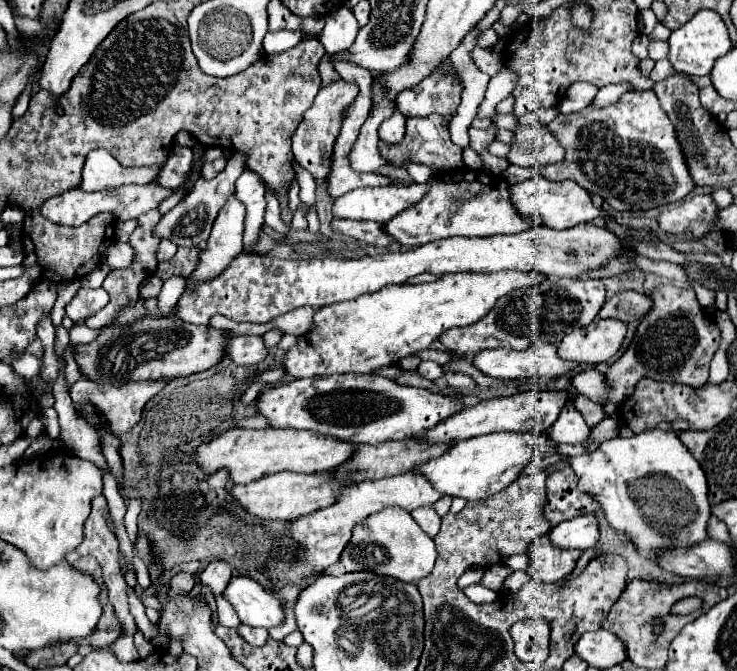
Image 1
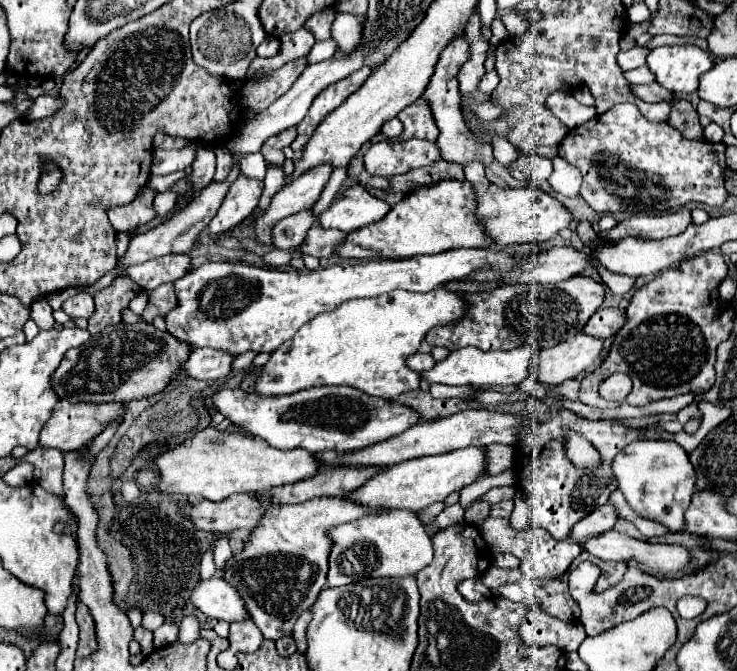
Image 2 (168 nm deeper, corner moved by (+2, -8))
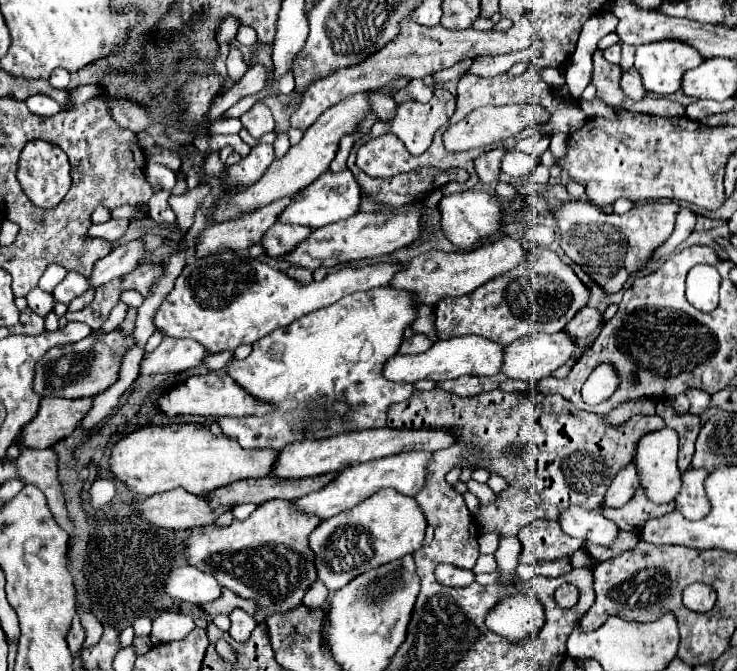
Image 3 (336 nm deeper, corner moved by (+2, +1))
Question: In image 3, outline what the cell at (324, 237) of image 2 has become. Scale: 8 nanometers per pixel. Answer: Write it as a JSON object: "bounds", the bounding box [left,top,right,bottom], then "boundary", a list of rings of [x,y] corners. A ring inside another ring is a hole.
{"bounds":[263,224,313,258],"boundary":[[[275,224],[271,232],[267,232],[267,240],[263,240],[263,246],[267,250],[267,256],[271,258],[283,258],[287,252],[293,252],[303,240],[311,236],[313,228],[299,226],[299,224]]]}

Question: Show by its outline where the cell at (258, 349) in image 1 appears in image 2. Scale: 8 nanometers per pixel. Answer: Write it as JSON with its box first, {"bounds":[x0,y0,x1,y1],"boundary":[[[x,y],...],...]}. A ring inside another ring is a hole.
{"bounds":[181,349,233,379],"boundary":[[[191,349],[181,371],[193,379],[225,379],[231,373],[233,355],[221,353],[217,349]]]}

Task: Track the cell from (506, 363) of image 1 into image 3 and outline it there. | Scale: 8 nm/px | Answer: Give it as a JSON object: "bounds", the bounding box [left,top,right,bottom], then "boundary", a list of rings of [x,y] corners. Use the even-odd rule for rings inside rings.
{"bounds":[383,336,505,382],"boundary":[[[459,336],[459,338],[441,340],[441,342],[433,344],[423,354],[409,354],[409,356],[397,354],[397,356],[393,356],[393,360],[387,360],[383,374],[387,376],[387,380],[395,380],[395,382],[417,382],[421,378],[443,382],[443,380],[465,376],[465,374],[493,376],[493,374],[501,372],[503,354],[505,354],[503,344],[497,344],[497,342],[491,342],[487,338],[479,338],[479,336]]]}

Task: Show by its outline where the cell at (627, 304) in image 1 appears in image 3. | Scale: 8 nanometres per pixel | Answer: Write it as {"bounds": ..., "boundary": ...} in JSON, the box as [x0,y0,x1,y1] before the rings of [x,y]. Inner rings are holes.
{"bounds":[567,308,603,340],"boundary":[[[583,308],[575,314],[575,320],[571,320],[571,324],[567,324],[567,334],[577,338],[577,340],[583,340],[587,336],[591,336],[593,332],[597,332],[603,324],[603,314],[595,308]]]}

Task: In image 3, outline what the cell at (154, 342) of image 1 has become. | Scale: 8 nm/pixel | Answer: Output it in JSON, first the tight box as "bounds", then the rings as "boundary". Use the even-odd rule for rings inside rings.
{"bounds":[33,330,135,398],"boundary":[[[111,330],[105,334],[93,332],[75,344],[51,348],[35,366],[33,388],[39,396],[59,396],[59,398],[97,396],[117,382],[123,356],[129,348],[133,348],[133,344],[135,344],[133,336],[123,336],[121,330]]]}

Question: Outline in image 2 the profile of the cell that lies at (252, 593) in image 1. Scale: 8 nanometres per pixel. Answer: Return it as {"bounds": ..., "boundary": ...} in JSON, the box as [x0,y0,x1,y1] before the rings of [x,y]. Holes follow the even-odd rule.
{"bounds":[191,577,249,623],"boundary":[[[221,577],[197,581],[195,589],[191,591],[191,603],[195,605],[195,609],[199,609],[201,613],[213,619],[221,619],[229,623],[249,619],[241,595]]]}

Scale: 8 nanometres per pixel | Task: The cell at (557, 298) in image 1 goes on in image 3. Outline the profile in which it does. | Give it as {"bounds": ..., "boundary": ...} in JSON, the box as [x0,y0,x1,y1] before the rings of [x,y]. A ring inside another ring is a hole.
{"bounds":[435,248,591,346],"boundary":[[[531,248],[531,252],[535,252],[531,264],[523,264],[523,268],[507,272],[507,276],[489,280],[467,296],[439,300],[439,304],[435,304],[435,326],[439,338],[449,340],[455,336],[477,334],[507,346],[527,334],[561,332],[587,304],[591,290],[577,278],[571,266],[563,264],[549,248]]]}

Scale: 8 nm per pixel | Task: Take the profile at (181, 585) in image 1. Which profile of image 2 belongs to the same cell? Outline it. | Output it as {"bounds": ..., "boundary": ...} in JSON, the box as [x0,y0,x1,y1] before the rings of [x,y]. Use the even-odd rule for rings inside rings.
{"bounds":[141,613,165,631],"boundary":[[[145,613],[141,625],[143,625],[145,629],[149,629],[149,631],[155,631],[159,625],[163,625],[163,621],[165,621],[165,618],[161,617],[159,613]]]}

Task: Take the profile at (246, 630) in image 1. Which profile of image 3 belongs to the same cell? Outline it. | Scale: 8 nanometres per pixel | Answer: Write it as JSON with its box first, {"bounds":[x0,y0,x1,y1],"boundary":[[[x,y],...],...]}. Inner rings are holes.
{"bounds":[229,608,257,642],"boundary":[[[235,608],[235,610],[229,614],[229,618],[231,618],[231,630],[229,630],[229,634],[231,634],[231,638],[237,640],[237,642],[245,642],[245,640],[251,636],[253,628],[257,626],[257,622],[253,620],[253,616],[249,616],[249,614],[247,614],[245,610],[241,610],[241,608]]]}

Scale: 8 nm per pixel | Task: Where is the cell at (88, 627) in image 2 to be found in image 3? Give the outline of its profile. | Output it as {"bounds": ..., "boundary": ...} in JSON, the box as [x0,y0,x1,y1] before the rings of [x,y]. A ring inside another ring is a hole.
{"bounds":[67,618,85,654],"boundary":[[[75,618],[75,620],[73,620],[73,626],[71,626],[71,632],[69,632],[69,636],[67,636],[67,644],[69,644],[71,654],[77,654],[77,652],[81,650],[83,642],[85,642],[85,630],[83,630],[79,618]]]}

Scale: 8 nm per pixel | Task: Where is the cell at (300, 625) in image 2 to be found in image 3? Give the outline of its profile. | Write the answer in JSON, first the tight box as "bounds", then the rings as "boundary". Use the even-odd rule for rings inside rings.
{"bounds":[303,582,329,610],"boundary":[[[315,582],[315,584],[309,588],[303,604],[307,604],[309,610],[311,610],[311,608],[321,608],[321,606],[327,602],[327,596],[329,596],[329,590],[325,588],[325,584],[323,584],[323,582]]]}

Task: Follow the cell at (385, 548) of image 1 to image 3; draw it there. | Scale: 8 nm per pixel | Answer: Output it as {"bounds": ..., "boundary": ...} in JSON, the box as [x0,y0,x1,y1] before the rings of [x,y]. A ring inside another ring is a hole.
{"bounds":[311,490,427,592],"boundary":[[[395,490],[377,492],[355,508],[323,520],[311,534],[311,550],[315,552],[319,580],[329,592],[335,592],[371,568],[417,552],[425,540],[425,526],[427,520],[415,498],[403,496]]]}

